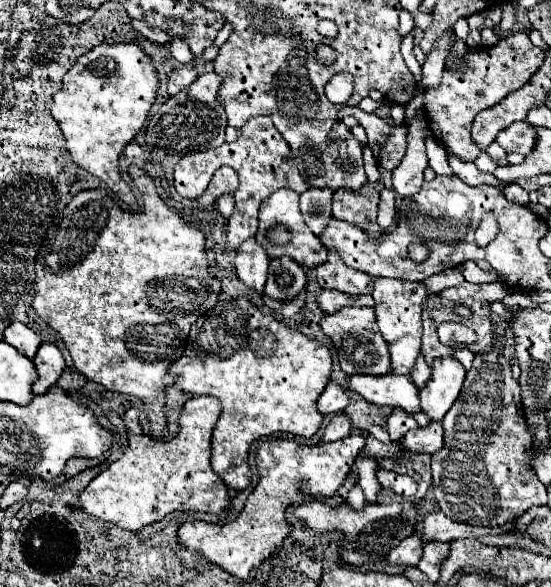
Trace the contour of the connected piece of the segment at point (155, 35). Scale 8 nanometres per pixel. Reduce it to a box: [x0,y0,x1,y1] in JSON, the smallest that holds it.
[131,20,169,44]

